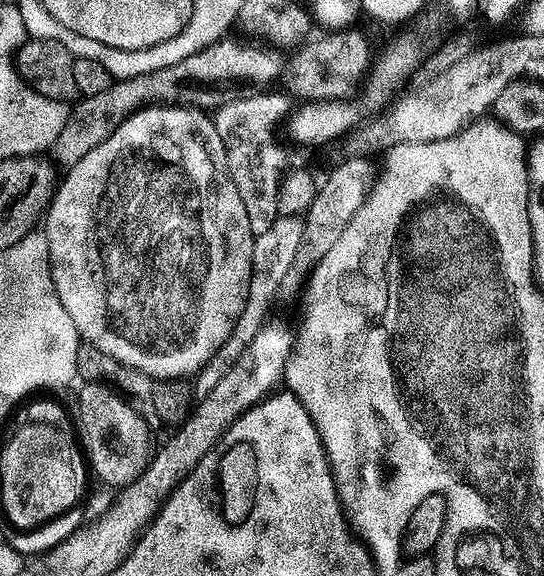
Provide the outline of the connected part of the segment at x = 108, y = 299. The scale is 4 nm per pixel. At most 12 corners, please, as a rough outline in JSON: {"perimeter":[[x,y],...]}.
{"perimeter":[[151,105],[45,210],[79,338],[197,374],[256,236],[203,110]]}

